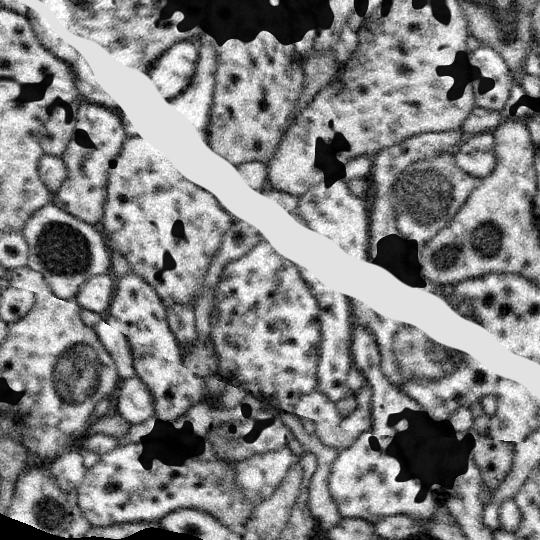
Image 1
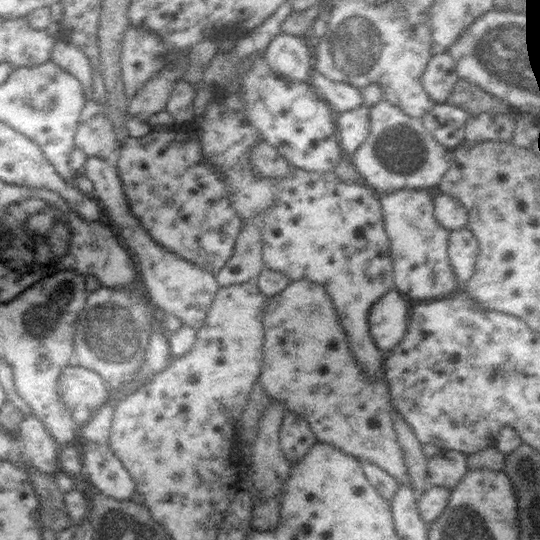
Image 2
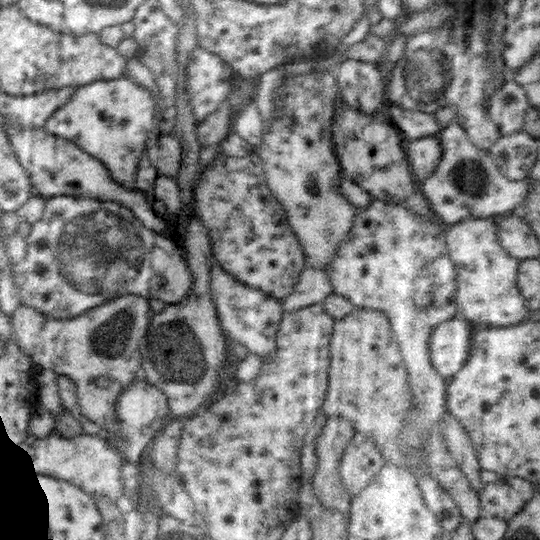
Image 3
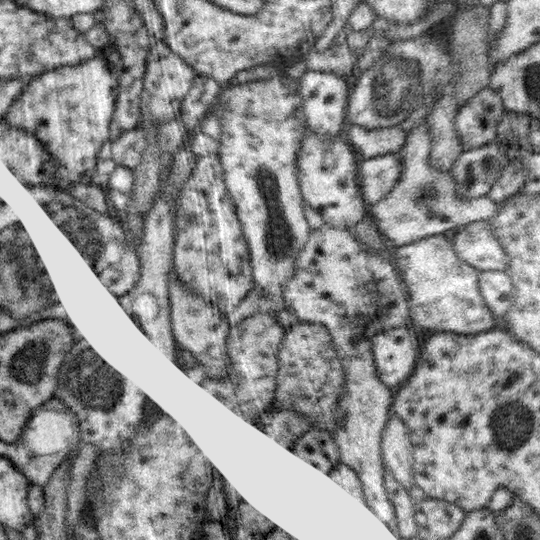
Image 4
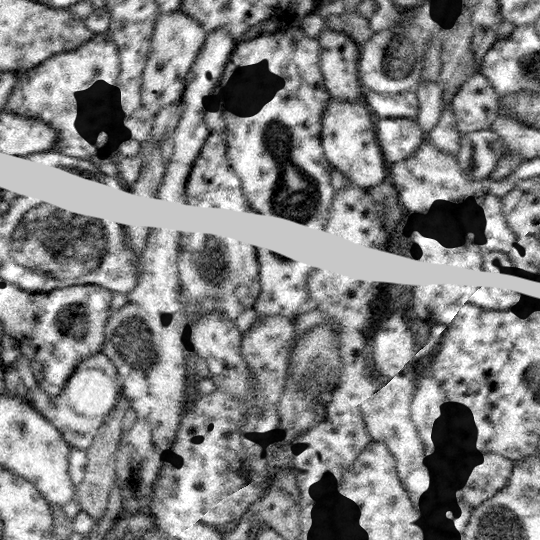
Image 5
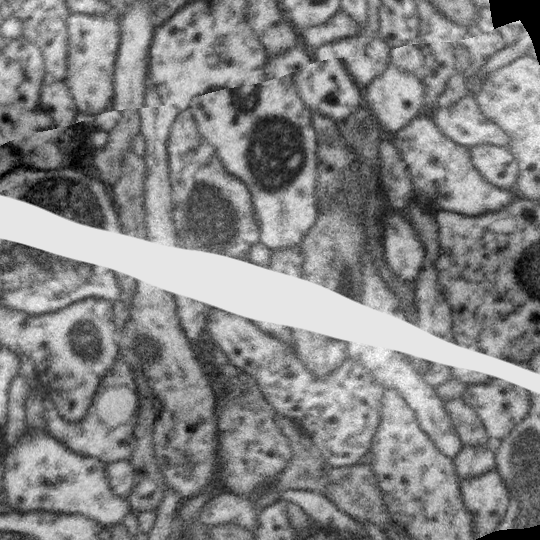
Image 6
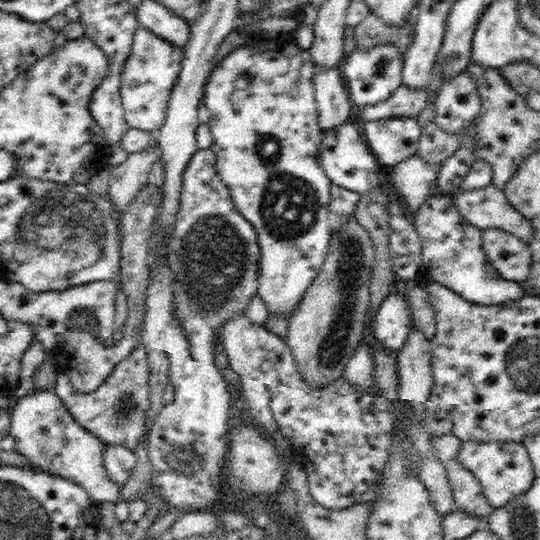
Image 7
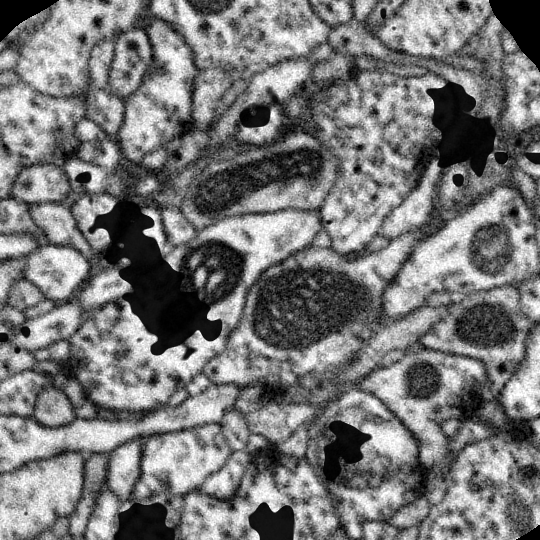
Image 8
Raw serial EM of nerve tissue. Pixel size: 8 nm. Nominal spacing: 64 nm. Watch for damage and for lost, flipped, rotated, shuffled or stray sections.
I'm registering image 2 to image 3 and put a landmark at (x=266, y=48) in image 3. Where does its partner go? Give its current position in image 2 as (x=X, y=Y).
(x=194, y=26)

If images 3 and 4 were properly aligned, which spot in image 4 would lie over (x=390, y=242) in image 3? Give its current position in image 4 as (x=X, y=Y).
(x=336, y=259)

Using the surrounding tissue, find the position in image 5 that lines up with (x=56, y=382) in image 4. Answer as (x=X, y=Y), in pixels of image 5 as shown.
(x=99, y=339)

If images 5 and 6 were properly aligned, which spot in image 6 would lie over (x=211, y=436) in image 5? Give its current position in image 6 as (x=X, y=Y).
(x=243, y=404)

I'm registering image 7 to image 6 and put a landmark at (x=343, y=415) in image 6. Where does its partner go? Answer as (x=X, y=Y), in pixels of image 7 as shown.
(x=345, y=449)

